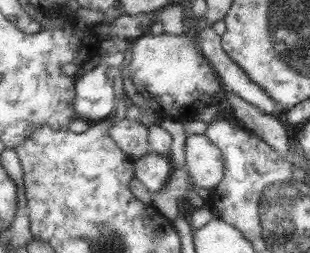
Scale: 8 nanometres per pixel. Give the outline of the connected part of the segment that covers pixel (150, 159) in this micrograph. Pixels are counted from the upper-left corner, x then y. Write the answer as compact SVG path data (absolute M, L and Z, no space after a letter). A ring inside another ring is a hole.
M148 152L134 159L135 177L142 181L150 192L157 193L164 189L173 172L170 161L164 155Z

